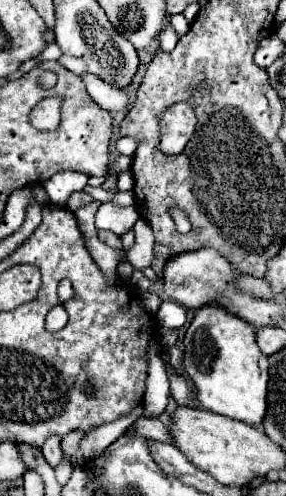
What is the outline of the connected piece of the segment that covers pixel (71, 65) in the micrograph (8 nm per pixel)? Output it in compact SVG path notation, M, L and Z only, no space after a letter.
M62 55L58 60L64 68L68 68L70 72L74 72L76 76L84 76L84 74L88 74L88 68L86 68L86 63L83 58L76 58L69 55Z

